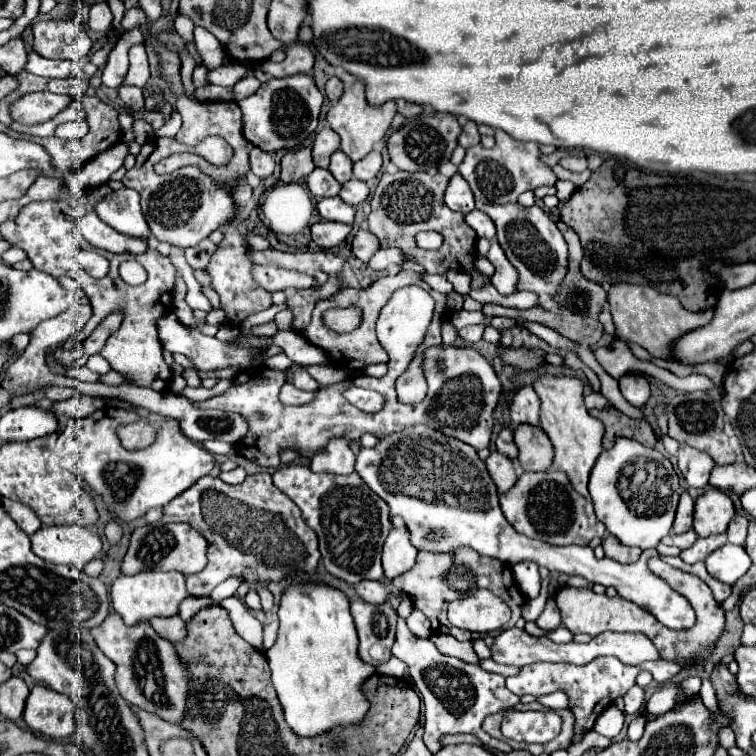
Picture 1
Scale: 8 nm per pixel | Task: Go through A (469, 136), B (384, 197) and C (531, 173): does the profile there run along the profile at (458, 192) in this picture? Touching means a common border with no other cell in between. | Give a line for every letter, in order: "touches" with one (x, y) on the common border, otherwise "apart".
A: apart
B: touches (446, 204)
C: touches (469, 187)

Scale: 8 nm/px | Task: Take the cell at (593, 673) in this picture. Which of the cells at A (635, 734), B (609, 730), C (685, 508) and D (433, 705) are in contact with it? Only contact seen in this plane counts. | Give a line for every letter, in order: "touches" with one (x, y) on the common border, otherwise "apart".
A: apart
B: touches (600, 714)
C: apart
D: touches (510, 690)

